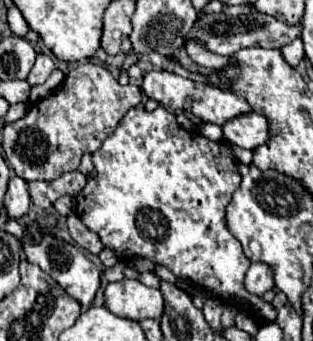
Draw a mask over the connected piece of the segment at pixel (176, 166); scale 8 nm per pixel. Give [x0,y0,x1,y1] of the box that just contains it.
[74,105,276,323]

